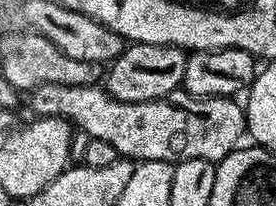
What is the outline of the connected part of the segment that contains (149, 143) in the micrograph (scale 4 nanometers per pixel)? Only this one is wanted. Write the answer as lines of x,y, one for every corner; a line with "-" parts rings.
45,83
34,86
29,96
33,102
38,103
39,117
65,117
76,126
79,125
87,132
88,138
105,139
110,143
120,158
130,159
136,163
140,161
169,161
178,163
189,159
205,159
216,163
235,149
240,148
242,137
245,137
247,127
247,114
238,100
230,97
194,97
186,91
170,93
168,97
153,99
145,103
125,103
112,101
110,96
99,97
95,85
86,85
80,89
61,87
57,83

